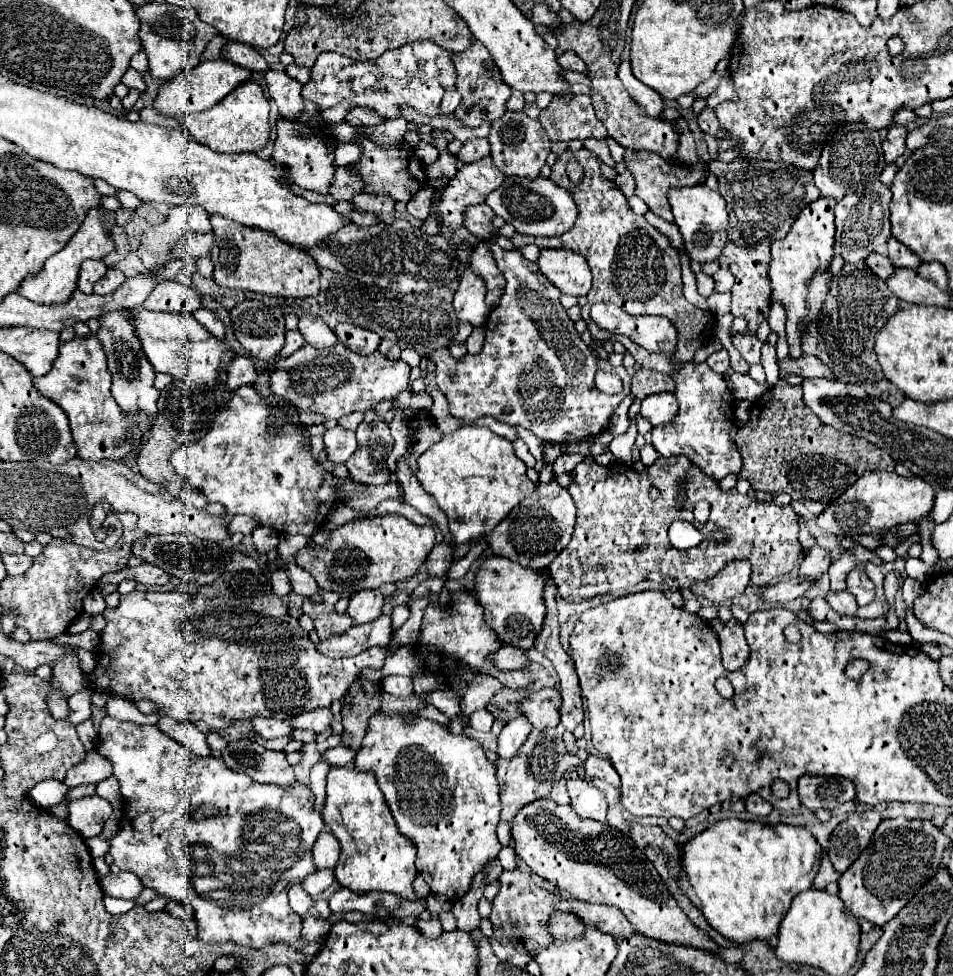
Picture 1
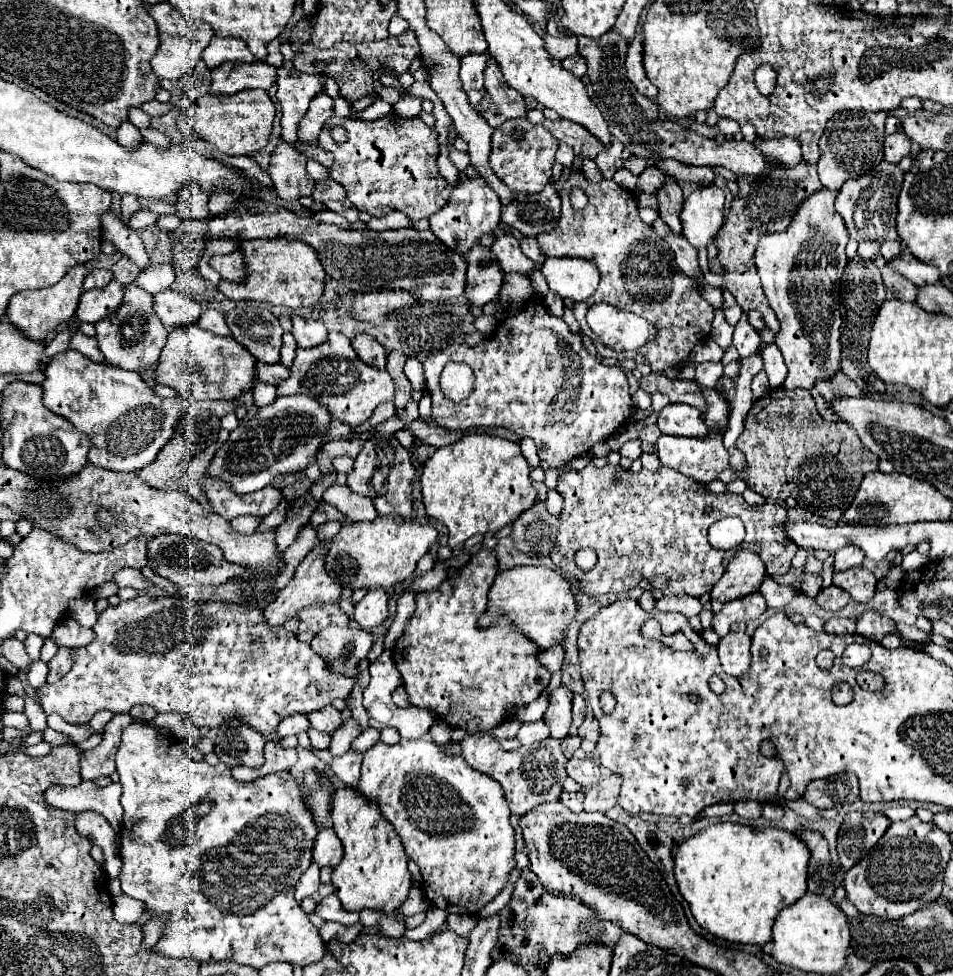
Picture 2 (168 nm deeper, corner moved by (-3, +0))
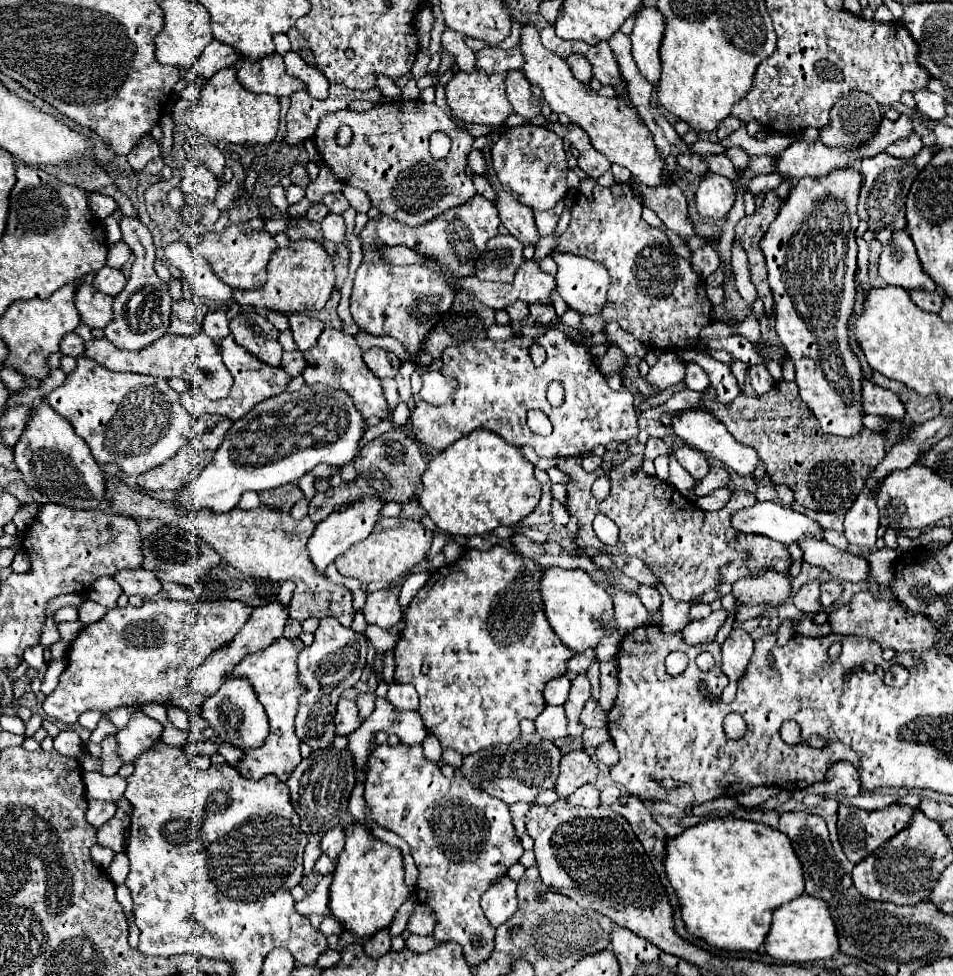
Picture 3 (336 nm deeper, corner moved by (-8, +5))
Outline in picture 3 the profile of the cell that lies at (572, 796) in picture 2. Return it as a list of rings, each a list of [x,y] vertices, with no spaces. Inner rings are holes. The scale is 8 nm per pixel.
[[[582,785],[580,789],[576,789],[568,801],[572,805],[582,805],[582,807],[598,807],[600,805],[600,793],[594,785]]]

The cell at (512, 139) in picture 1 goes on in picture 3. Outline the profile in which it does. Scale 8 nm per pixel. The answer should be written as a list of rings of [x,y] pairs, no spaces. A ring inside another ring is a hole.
[[[520,125],[506,131],[490,149],[492,167],[496,171],[502,189],[508,191],[516,201],[528,205],[536,211],[552,209],[560,199],[566,197],[566,173],[568,159],[562,149],[562,139],[556,133],[550,133],[546,127],[538,125]]]

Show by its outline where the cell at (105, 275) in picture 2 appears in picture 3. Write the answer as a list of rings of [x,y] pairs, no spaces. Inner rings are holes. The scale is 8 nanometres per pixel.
[[[104,267],[100,269],[100,273],[94,275],[94,287],[110,297],[116,297],[126,285],[124,273],[120,269],[112,269],[112,267]]]

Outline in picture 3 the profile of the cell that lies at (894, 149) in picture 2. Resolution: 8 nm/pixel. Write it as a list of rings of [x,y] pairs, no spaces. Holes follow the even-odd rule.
[[[912,133],[906,139],[900,139],[900,141],[892,143],[892,145],[888,145],[886,153],[892,155],[892,157],[908,159],[908,157],[914,157],[920,149],[922,149],[922,141],[920,141],[920,137],[916,133]]]

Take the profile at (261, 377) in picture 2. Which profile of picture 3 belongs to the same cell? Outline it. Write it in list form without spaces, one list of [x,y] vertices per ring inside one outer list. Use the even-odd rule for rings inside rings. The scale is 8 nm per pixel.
[[[300,351],[284,353],[284,357],[282,357],[282,367],[284,367],[284,371],[286,371],[290,377],[302,375],[302,371],[304,371],[304,367],[306,367],[304,353],[300,353]]]

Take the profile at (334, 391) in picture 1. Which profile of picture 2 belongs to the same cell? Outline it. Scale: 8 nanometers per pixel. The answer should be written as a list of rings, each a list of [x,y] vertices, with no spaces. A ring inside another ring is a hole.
[[[331,332],[329,340],[321,346],[297,348],[297,356],[291,366],[291,376],[277,386],[277,396],[293,394],[305,394],[325,406],[331,416],[339,418],[345,424],[357,426],[365,422],[379,404],[393,400],[395,382],[387,374],[387,370],[367,366],[355,354],[347,336]]]

